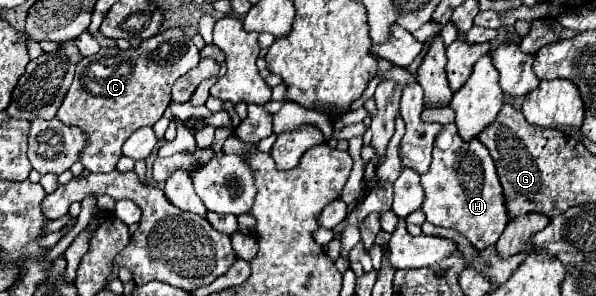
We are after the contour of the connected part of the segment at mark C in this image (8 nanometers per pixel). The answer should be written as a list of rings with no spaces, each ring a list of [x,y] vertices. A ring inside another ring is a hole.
[[[180,31],[160,33],[154,39],[146,39],[138,45],[138,49],[122,51],[118,47],[100,49],[96,55],[82,57],[76,65],[74,83],[68,89],[56,117],[64,125],[80,127],[88,133],[88,145],[80,155],[80,163],[90,173],[110,173],[116,169],[118,159],[122,157],[124,141],[140,127],[152,127],[170,103],[172,83],[182,77],[186,71],[194,69],[200,61],[198,47],[190,41],[190,37],[180,35]],[[162,43],[184,43],[186,51],[180,57],[168,57],[166,61],[158,61],[158,49]]]

